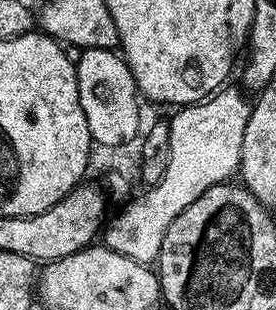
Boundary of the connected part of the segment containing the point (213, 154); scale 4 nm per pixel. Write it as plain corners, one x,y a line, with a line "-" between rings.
224,86
202,103
180,106
176,110
179,112
170,116
169,169
165,169
162,181
148,190
151,191
148,195
133,200
112,223
110,220
106,224
101,235
106,247
125,257
133,257
138,263
154,264
159,259
165,233
176,217
189,209
205,189
228,182
238,172
241,141
245,141
251,103
238,86
231,86

